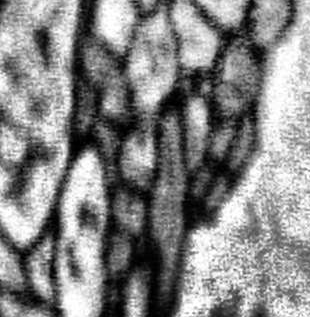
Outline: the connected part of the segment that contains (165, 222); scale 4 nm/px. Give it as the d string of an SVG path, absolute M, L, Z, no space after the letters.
M165 113L159 119L158 133L161 148L160 175L156 178L156 183L150 191L150 228L148 234L151 237L156 237L156 250L160 253L162 261L180 264L183 263L184 254L178 254L178 248L185 248L185 246L178 246L178 240L182 236L182 224L190 224L190 222L182 222L180 210L182 210L182 206L190 206L184 196L192 196L192 184L188 160L184 157L184 136L179 113Z

